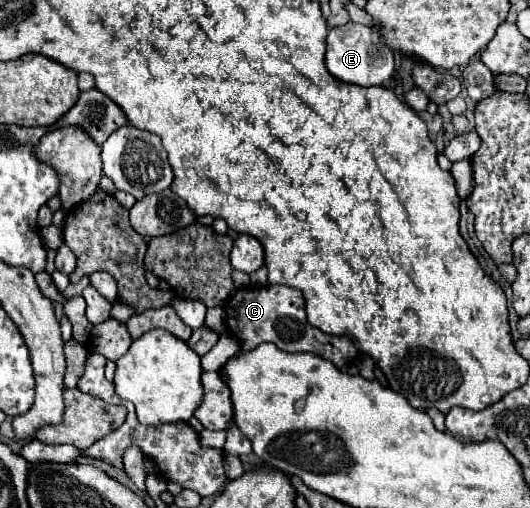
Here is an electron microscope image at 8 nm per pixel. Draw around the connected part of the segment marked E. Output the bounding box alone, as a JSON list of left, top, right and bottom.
[326,23,394,85]

